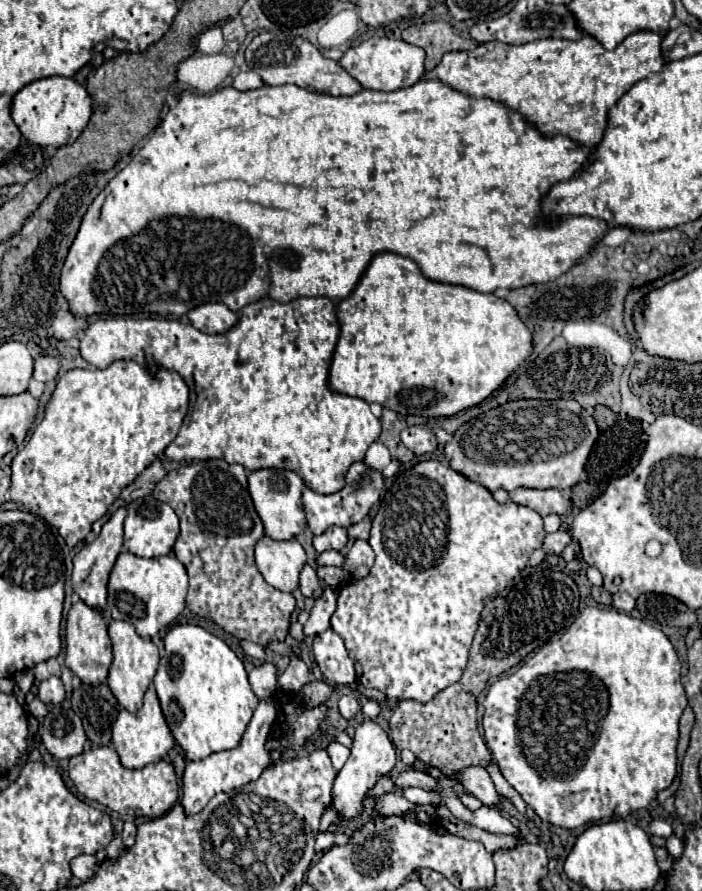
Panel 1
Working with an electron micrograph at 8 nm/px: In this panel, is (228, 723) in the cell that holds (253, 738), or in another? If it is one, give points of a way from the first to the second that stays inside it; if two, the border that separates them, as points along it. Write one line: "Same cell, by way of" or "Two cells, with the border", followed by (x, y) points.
Two cells, with the border (187, 761), (199, 761), (209, 757), (212, 753), (237, 747), (258, 706), (259, 700)

